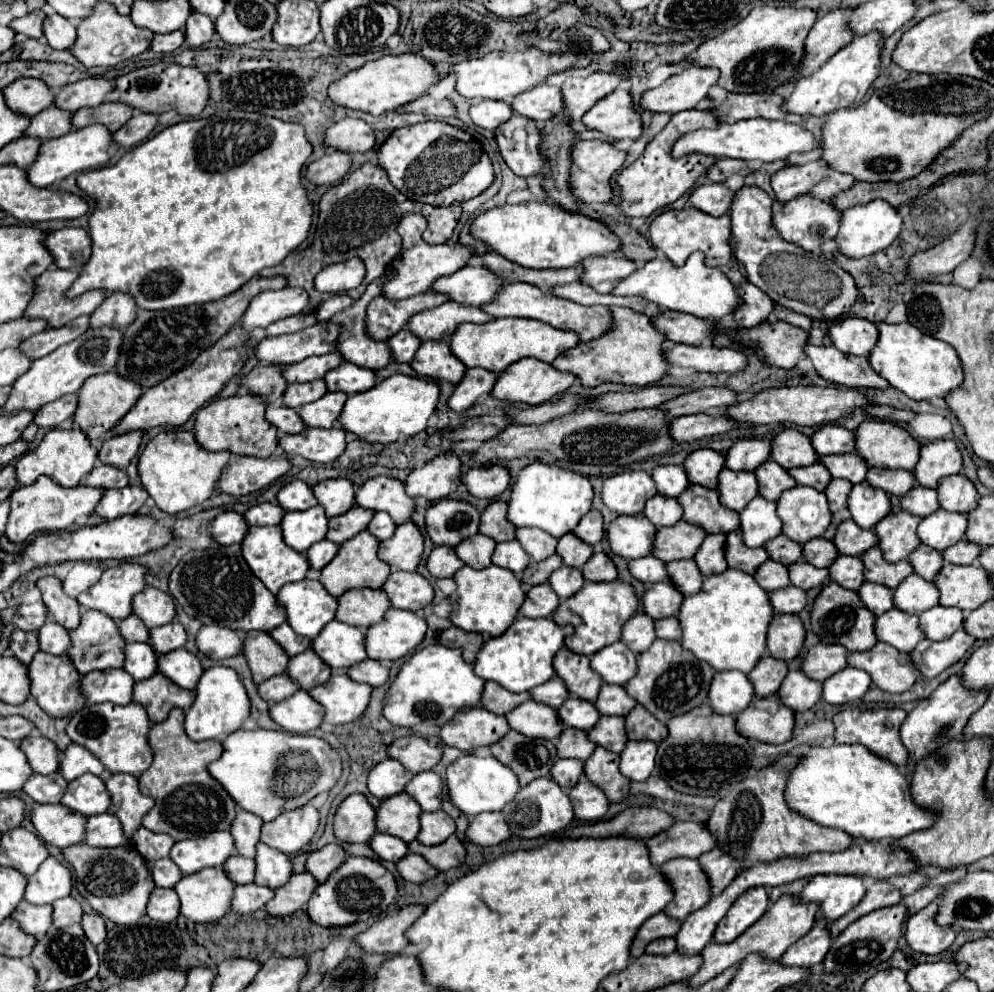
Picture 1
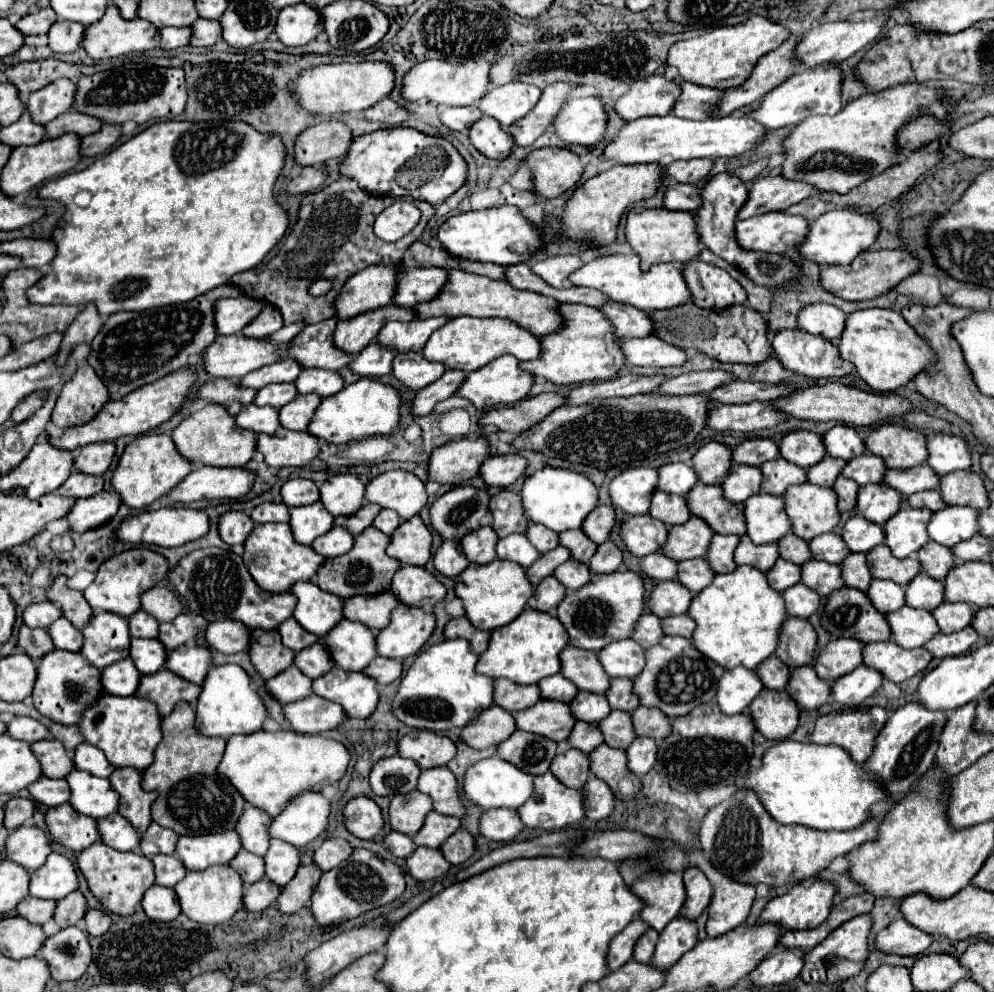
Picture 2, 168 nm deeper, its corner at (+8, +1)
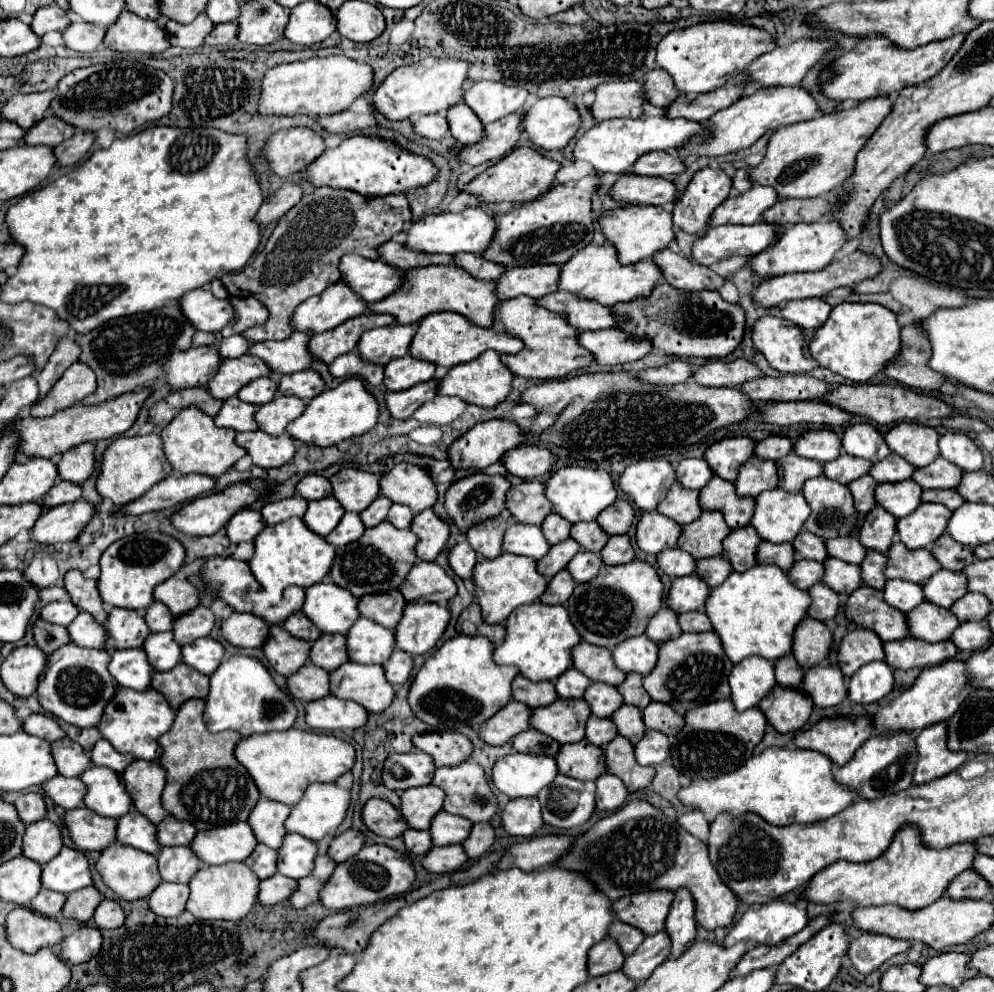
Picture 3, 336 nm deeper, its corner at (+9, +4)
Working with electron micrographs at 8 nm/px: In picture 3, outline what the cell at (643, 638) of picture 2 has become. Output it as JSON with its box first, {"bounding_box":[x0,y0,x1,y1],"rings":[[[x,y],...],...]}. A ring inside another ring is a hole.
{"bounding_box":[646,606,682,644],"rings":[[[664,606],[656,616],[652,616],[652,620],[646,628],[646,634],[656,644],[662,644],[666,640],[672,640],[672,638],[680,636],[682,630],[680,630],[680,624],[678,624],[678,614],[670,612],[670,608]]]}

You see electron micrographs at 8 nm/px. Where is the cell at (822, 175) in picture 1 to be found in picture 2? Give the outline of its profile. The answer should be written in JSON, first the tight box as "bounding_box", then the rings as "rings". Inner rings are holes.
{"bounding_box":[739,175,813,219],"rings":[[[783,175],[775,177],[759,177],[749,191],[749,199],[739,211],[739,219],[747,219],[753,215],[769,213],[769,211],[785,211],[787,207],[803,201],[813,193],[809,183],[789,181]]]}

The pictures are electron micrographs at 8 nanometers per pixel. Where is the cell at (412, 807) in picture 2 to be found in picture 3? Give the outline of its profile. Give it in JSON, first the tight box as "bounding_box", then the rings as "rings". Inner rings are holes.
{"bounding_box":[400,784,444,830],"rings":[[[434,784],[408,788],[400,794],[400,798],[402,798],[400,812],[414,830],[428,830],[430,820],[442,810],[444,804],[444,792]]]}

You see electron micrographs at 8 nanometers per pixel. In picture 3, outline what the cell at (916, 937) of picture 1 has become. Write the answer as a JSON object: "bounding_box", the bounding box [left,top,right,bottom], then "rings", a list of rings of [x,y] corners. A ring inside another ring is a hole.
{"bounding_box":[846,934,910,974],"rings":[[[862,934],[860,938],[850,942],[846,956],[858,972],[870,974],[876,968],[880,968],[888,958],[906,952],[908,948],[910,948],[908,940],[894,940],[878,934]]]}

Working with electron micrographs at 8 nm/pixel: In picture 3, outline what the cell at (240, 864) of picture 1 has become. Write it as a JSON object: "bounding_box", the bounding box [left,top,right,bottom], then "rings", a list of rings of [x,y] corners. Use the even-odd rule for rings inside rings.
{"bounding_box":[244,844,278,878],"rings":[[[258,844],[256,850],[252,852],[252,856],[248,856],[244,860],[248,864],[248,868],[252,868],[252,872],[258,876],[258,878],[270,878],[276,874],[276,864],[278,864],[278,852],[264,846],[264,844]]]}

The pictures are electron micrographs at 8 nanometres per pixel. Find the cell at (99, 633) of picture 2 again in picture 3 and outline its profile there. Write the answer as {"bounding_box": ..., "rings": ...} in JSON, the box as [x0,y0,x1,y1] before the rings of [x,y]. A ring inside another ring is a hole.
{"bounding_box":[106,608,150,650],"rings":[[[114,608],[108,614],[108,642],[106,650],[116,648],[140,648],[150,634],[150,628],[146,626],[144,612],[140,610],[126,610],[126,608]]]}

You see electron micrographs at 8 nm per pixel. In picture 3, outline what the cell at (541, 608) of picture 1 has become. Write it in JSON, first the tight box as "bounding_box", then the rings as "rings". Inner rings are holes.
{"bounding_box":[540,570,574,604],"rings":[[[562,570],[550,580],[546,592],[540,596],[540,602],[544,602],[544,604],[566,604],[568,598],[572,596],[572,590],[574,590],[574,580],[572,580],[568,570]]]}

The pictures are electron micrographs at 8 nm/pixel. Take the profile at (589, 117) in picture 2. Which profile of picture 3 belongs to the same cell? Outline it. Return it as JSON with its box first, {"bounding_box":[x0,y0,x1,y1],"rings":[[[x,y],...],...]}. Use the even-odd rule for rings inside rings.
{"bounding_box":[522,98,580,150],"rings":[[[540,98],[522,114],[522,132],[542,150],[564,148],[580,128],[580,116],[566,98]]]}

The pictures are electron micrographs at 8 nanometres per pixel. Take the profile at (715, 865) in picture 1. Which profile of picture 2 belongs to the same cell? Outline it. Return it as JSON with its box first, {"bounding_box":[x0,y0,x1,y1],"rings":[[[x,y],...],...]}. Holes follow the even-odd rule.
{"bounding_box":[681,867,713,919],"rings":[[[699,867],[685,869],[683,877],[685,877],[687,901],[685,901],[685,907],[681,909],[681,915],[687,915],[689,919],[697,919],[703,913],[703,909],[709,905],[713,887],[709,885],[709,879]]]}

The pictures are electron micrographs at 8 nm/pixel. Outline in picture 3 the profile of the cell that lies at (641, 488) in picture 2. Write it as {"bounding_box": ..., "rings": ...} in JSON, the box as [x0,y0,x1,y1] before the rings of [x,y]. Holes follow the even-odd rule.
{"bounding_box":[618,458,676,510],"rings":[[[662,458],[638,460],[630,464],[618,480],[622,492],[628,494],[640,510],[656,510],[674,482],[676,472],[672,464]]]}

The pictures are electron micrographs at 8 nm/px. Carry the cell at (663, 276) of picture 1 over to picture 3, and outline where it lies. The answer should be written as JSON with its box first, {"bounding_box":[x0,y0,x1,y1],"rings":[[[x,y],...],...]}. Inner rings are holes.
{"bounding_box":[558,244,662,306],"rings":[[[590,244],[588,248],[582,248],[580,252],[576,252],[576,256],[568,260],[568,264],[562,264],[558,290],[566,290],[570,294],[576,294],[578,298],[596,300],[604,306],[612,306],[616,302],[628,302],[638,296],[648,296],[652,288],[660,282],[660,278],[662,278],[662,272],[650,258],[640,260],[640,264],[622,266],[612,246],[592,246]]]}

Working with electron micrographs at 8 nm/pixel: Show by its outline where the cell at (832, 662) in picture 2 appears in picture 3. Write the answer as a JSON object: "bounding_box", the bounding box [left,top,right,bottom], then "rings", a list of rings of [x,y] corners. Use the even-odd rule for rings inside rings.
{"bounding_box":[838,628,884,676],"rings":[[[856,628],[844,636],[838,652],[838,664],[844,676],[852,676],[858,668],[874,660],[884,660],[884,646],[882,640],[878,642],[876,632]]]}

